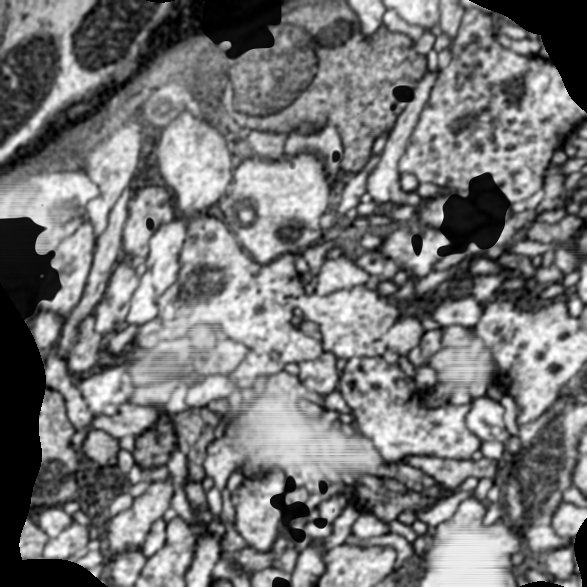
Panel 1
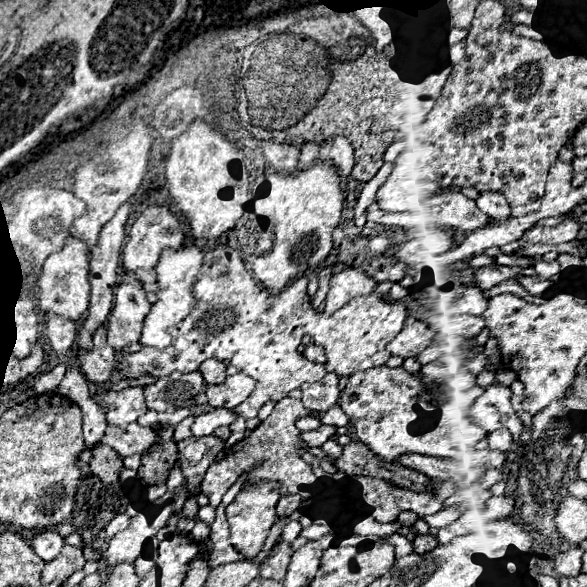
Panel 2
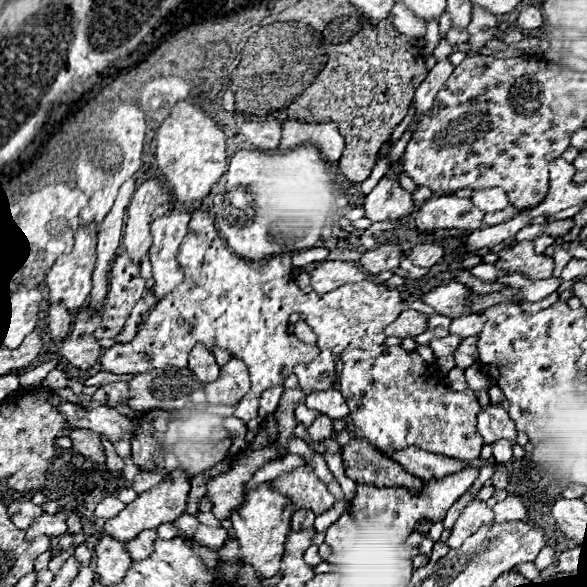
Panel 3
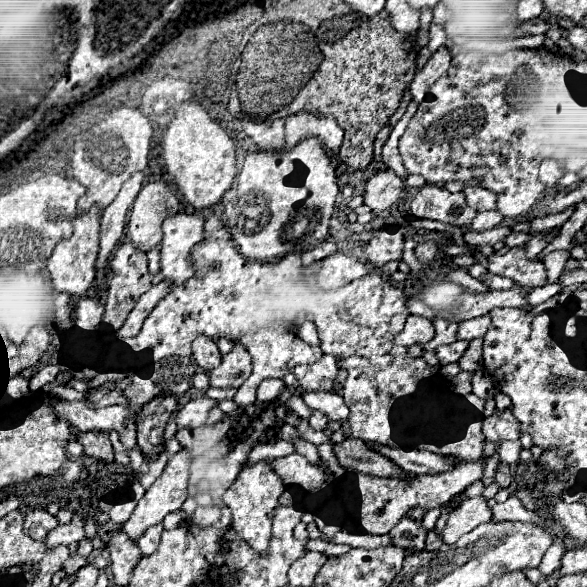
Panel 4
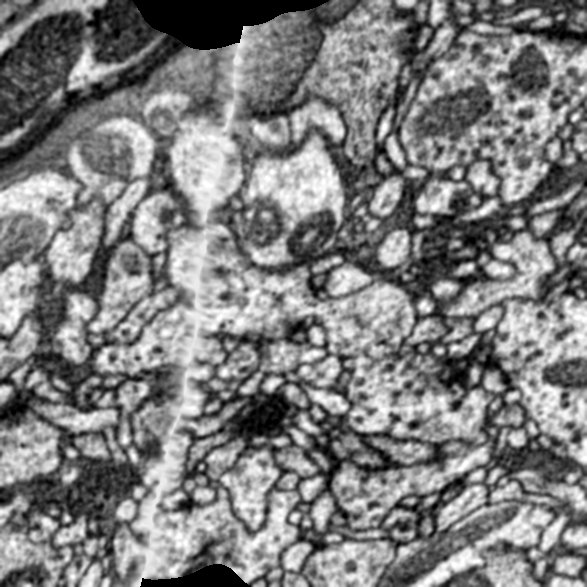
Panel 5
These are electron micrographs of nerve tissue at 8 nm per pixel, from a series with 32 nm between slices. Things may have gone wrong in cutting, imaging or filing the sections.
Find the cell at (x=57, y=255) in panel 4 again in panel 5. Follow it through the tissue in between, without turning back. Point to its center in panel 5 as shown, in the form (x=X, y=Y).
(x=70, y=259)

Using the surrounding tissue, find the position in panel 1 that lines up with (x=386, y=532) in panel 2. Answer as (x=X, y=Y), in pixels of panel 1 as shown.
(x=389, y=534)

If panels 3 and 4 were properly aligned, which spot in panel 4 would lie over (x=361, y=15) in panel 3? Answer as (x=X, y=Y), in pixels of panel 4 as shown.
(x=352, y=14)

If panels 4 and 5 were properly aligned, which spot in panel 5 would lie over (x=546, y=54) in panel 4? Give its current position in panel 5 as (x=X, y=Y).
(x=554, y=37)

